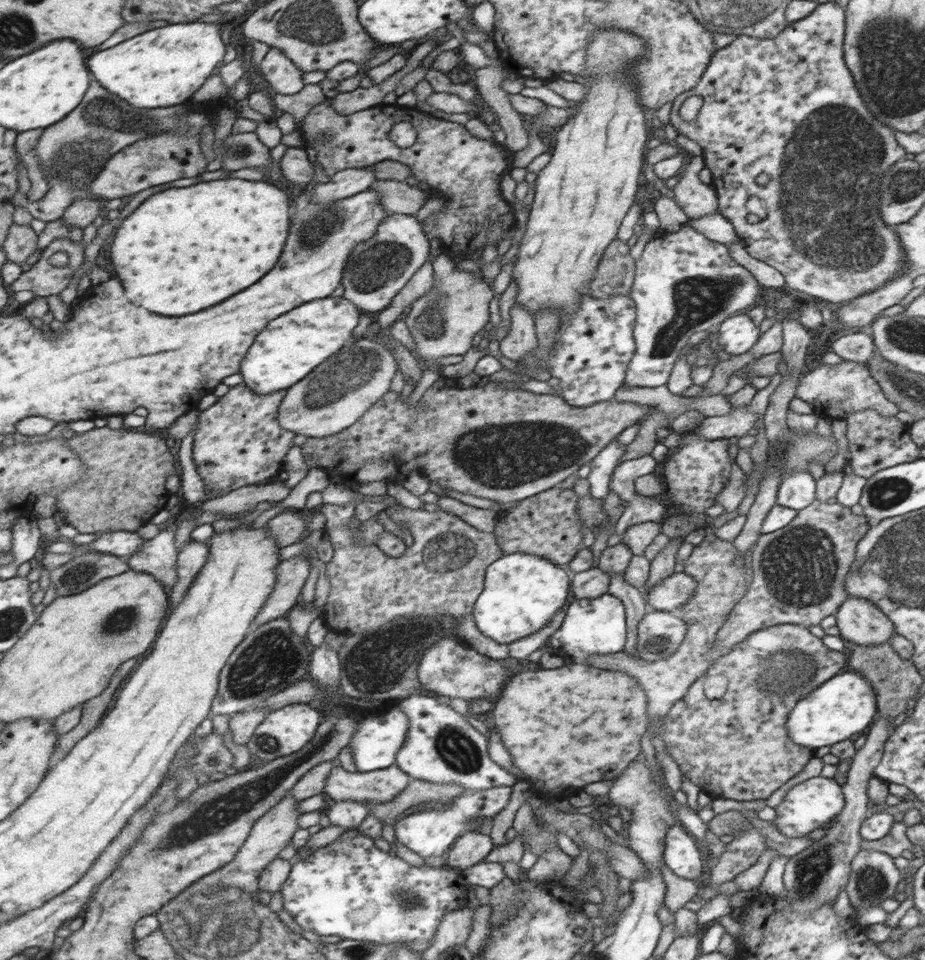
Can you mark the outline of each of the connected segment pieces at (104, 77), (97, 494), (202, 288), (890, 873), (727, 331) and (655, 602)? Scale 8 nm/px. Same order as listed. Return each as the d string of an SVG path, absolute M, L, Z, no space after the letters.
M221 22L171 24L135 36L115 48L89 58L95 78L113 94L137 108L167 108L189 100L215 68L223 62L227 46L221 38Z
M104 427L87 431L87 434L75 433L74 437L68 438L68 443L77 454L81 456L86 466L86 480L83 484L72 485L58 497L58 509L67 515L67 522L71 524L78 533L82 534L105 534L113 531L137 531L147 523L153 522L153 514L161 514L165 508L169 492L167 491L167 481L172 472L180 472L177 453L167 446L167 442L159 436L153 434L143 434L143 432L129 432L127 428L123 430L113 430Z
M229 178L229 180L213 180L213 182L203 182L203 184L195 184L189 188L171 188L165 190L157 196L151 196L137 212L133 212L117 230L113 246L111 246L111 260L113 266L117 270L117 276L121 278L121 282L125 282L125 290L129 290L129 298L133 298L133 302L137 302L147 310L153 310L155 314L165 314L165 316L187 316L187 314L195 314L201 312L205 308L211 308L215 304L225 302L227 298L243 292L245 288L257 284L269 270L275 268L277 260L281 258L281 250L285 248L287 236L289 236L289 228L291 228L291 214L289 214L291 202L289 196L267 182L249 182L249 180L239 180L239 178Z
M860 849L851 861L844 890L850 906L857 913L861 908L878 906L882 900L890 898L899 880L901 874L887 854Z
M736 314L725 318L719 326L715 326L716 331L717 344L723 352L731 356L743 354L760 338L758 326L755 326L746 314Z
M684 572L674 573L664 581L653 585L645 593L645 604L657 611L671 611L683 608L685 603L692 598L695 591L695 578L684 574Z

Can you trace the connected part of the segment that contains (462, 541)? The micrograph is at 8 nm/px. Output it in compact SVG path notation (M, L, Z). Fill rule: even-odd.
M352 502L347 506L337 506L336 504L324 503L320 510L327 516L326 523L326 533L329 535L329 540L332 542L332 547L334 548L334 557L326 564L326 576L329 578L331 584L330 593L323 610L323 618L326 620L326 624L331 630L340 630L349 634L357 633L358 635L362 632L373 631L379 625L385 624L388 620L403 615L404 617L424 617L425 615L451 615L452 617L463 617L469 615L472 611L472 606L476 603L476 599L479 597L481 591L484 590L484 572L488 569L489 565L492 565L494 561L503 556L503 551L501 551L500 544L497 544L496 536L492 533L479 532L460 520L456 515L445 512L443 510L428 512L424 509L409 509L403 507L403 509L389 511L386 513L389 519L395 520L397 523L402 523L404 528L407 528L413 541L411 546L405 548L404 554L401 554L399 558L391 558L385 555L384 552L378 550L376 546L363 546L357 541L357 536L355 536L355 530L351 530L351 518L355 514L355 505L357 502Z

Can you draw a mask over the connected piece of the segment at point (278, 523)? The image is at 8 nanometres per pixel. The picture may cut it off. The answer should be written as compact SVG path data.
M285 511L267 524L267 530L275 536L281 548L296 544L304 539L308 523L295 512Z

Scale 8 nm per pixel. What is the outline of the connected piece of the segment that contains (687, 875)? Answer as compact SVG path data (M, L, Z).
M672 826L665 836L664 863L681 878L695 880L701 876L701 856L686 830Z

